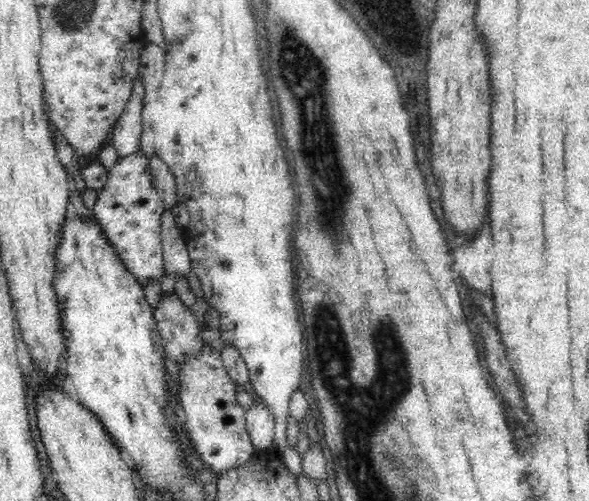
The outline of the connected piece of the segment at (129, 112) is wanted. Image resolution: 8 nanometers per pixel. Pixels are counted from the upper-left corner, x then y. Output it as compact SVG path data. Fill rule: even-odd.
M139 76L134 80L131 96L113 126L111 142L113 142L118 158L139 151L142 135L143 96L145 96L145 87Z

